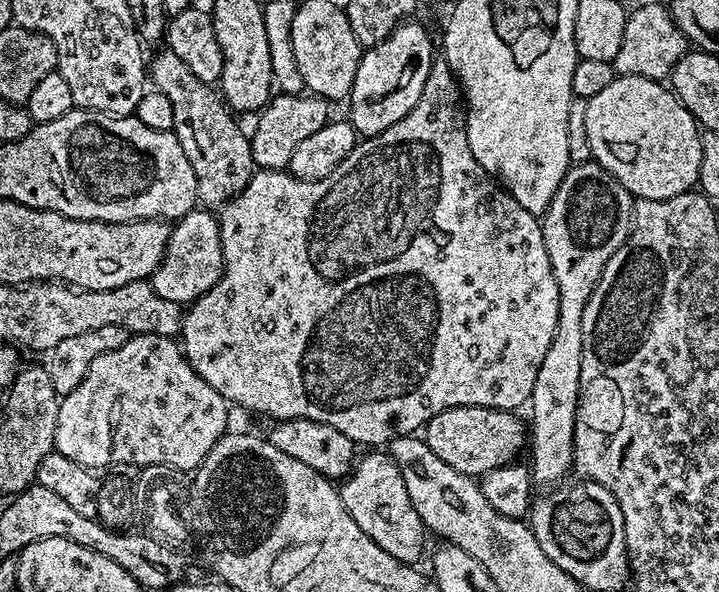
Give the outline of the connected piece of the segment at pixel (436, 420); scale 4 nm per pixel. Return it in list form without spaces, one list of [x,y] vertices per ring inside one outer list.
[[[448,408],[428,420],[422,436],[430,450],[448,466],[478,478],[492,469],[513,463],[519,457],[518,452],[526,444],[526,426],[517,416],[517,413],[503,408]]]

